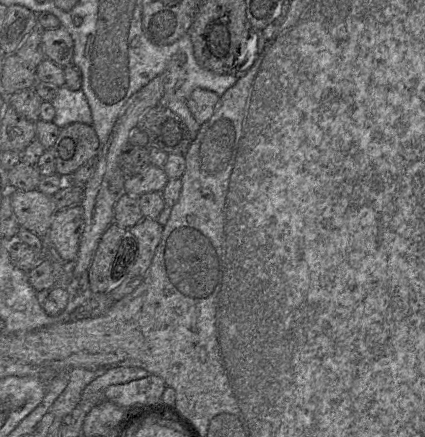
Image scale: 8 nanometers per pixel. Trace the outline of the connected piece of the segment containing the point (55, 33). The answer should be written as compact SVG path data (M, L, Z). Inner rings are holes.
M63 26L44 29L42 43L45 57L62 68L73 64L74 41L70 33Z

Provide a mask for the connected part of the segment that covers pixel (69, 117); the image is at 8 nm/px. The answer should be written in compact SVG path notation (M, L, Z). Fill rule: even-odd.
M66 85L61 86L51 102L55 109L53 122L59 128L74 122L92 125L90 106L82 89L72 90Z

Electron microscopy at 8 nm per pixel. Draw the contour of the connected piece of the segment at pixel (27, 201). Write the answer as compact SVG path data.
M38 189L33 191L9 190L11 205L21 227L41 237L48 230L57 213L53 196Z

